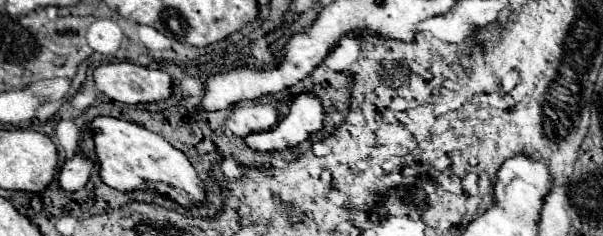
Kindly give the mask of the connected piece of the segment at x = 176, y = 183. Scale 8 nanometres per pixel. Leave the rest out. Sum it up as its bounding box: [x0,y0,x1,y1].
[89,117,207,209]

